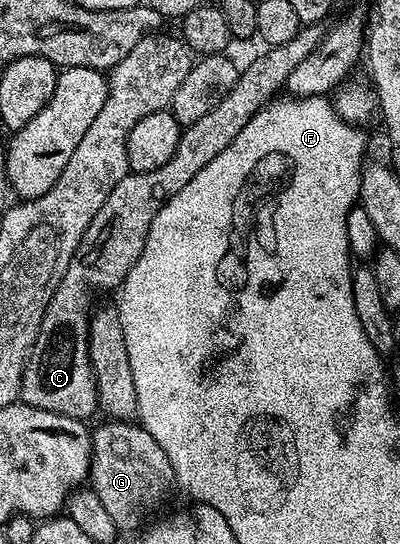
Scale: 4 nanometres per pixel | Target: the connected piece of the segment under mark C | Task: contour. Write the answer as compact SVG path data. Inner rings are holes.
M322 24L304 25L288 45L277 45L268 48L267 53L255 57L239 70L239 78L233 87L201 119L186 126L180 132L177 151L165 167L157 167L157 171L128 172L109 191L107 201L99 208L97 215L89 223L79 240L79 246L70 254L71 266L62 270L57 284L50 290L49 300L45 305L43 322L39 324L39 334L31 354L23 368L23 377L19 380L19 396L22 404L32 405L50 413L60 413L66 417L96 416L99 408L95 372L91 366L89 353L89 335L91 334L91 293L98 289L118 290L127 272L143 250L143 241L151 226L155 213L172 193L181 191L205 163L209 163L229 147L229 143L249 123L254 113L258 113L264 105L276 96L275 93L284 88L297 63L312 56L322 46L325 29Z

